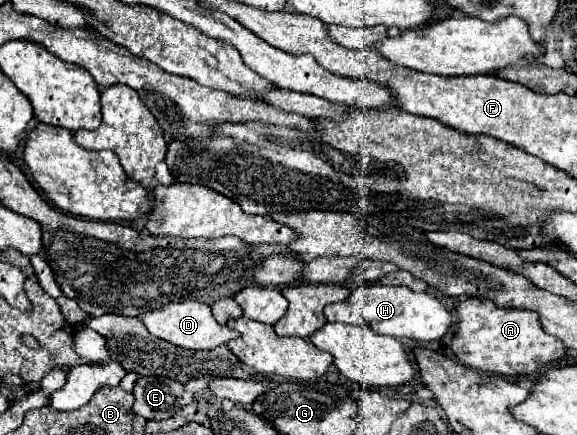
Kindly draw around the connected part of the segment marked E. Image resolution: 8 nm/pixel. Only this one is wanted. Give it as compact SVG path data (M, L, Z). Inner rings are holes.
M139 377L133 389L133 411L145 419L169 419L195 397L169 377Z

